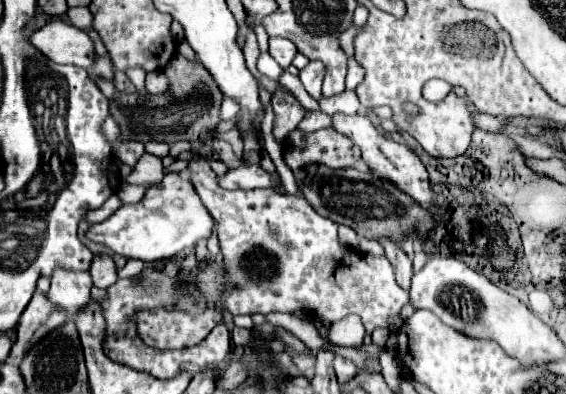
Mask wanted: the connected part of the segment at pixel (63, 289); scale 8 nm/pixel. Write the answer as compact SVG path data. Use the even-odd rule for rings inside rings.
M56 269L56 273L52 273L52 287L48 297L56 305L64 307L68 311L68 321L72 321L74 311L88 303L90 289L92 277L88 271L72 273L72 269Z

